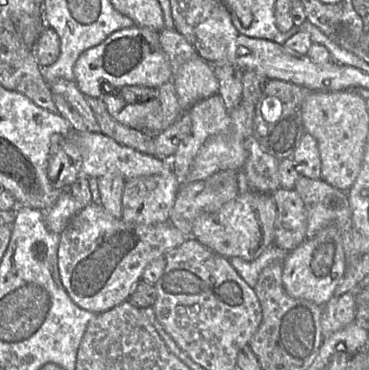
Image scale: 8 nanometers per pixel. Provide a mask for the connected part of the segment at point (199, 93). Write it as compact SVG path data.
M200 56L185 62L173 76L173 81L184 112L198 101L217 94L219 90L213 66Z

